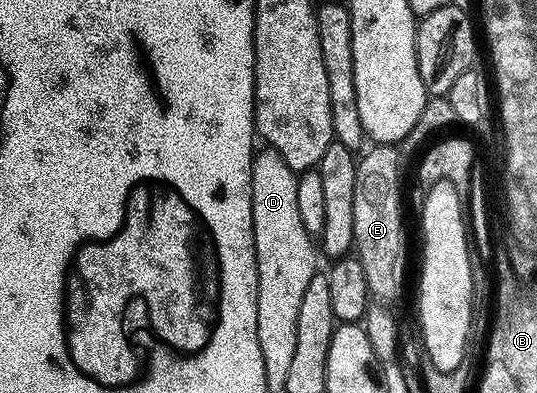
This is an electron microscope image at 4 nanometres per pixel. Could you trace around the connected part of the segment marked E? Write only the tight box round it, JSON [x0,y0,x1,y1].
[353,143,409,302]

